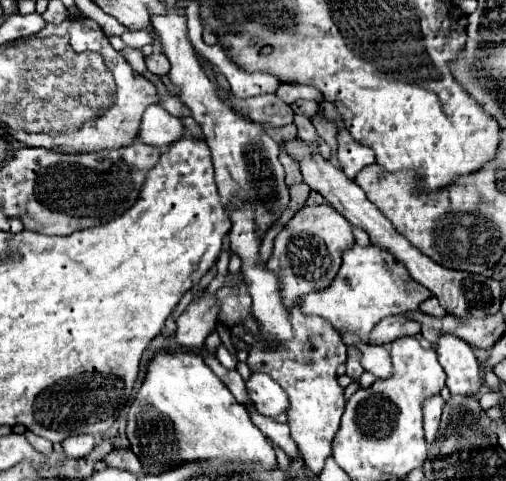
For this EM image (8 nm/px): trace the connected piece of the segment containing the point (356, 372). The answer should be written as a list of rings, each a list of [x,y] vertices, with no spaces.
[[[348,345],[348,359],[346,359],[346,373],[352,377],[352,379],[358,379],[362,373],[364,373],[364,369],[362,369],[362,365],[360,365],[360,355],[362,351],[358,349],[358,345]]]

